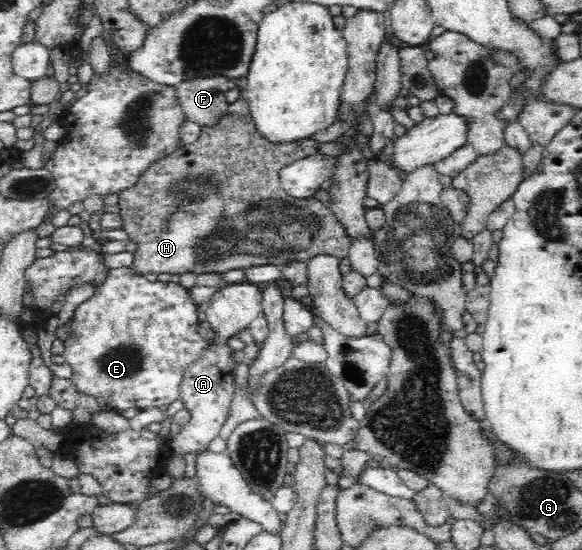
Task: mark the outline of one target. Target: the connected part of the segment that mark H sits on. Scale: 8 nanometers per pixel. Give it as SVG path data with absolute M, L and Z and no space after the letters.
M239 98L229 103L223 115L216 122L210 126L201 127L201 134L195 142L186 144L164 158L160 158L160 160L152 163L141 174L138 182L135 182L130 188L119 192L119 201L117 204L121 208L119 214L122 217L122 221L124 221L121 229L128 234L129 240L132 240L137 246L133 252L134 260L131 272L142 277L149 272L154 272L154 274L164 274L164 272L166 274L186 274L186 272L224 274L224 272L234 270L235 268L245 269L262 264L283 265L291 260L307 262L309 258L317 254L334 255L339 259L348 256L351 238L346 234L345 226L331 213L328 203L322 201L312 202L312 206L308 209L306 199L300 200L300 198L290 196L286 191L281 189L279 183L279 170L281 168L318 153L317 148L321 144L322 142L316 142L310 138L296 139L287 143L270 142L266 137L262 137L261 131L257 129L256 123L254 123L254 119L250 114L248 101L245 98Z

